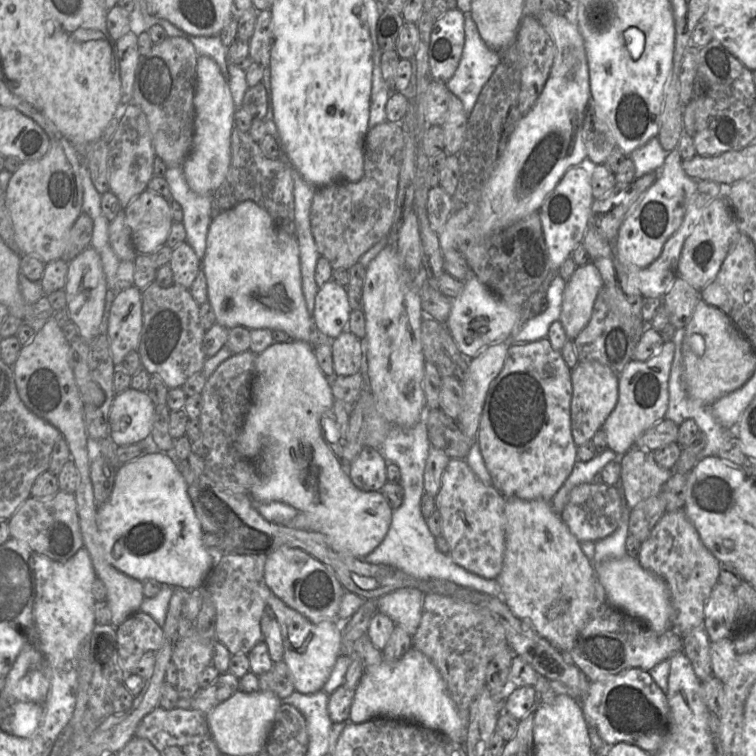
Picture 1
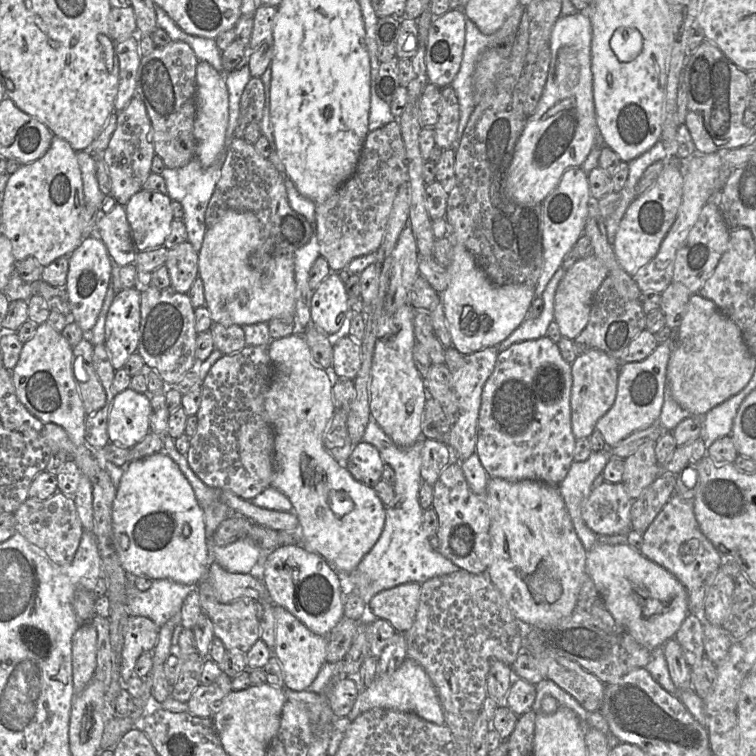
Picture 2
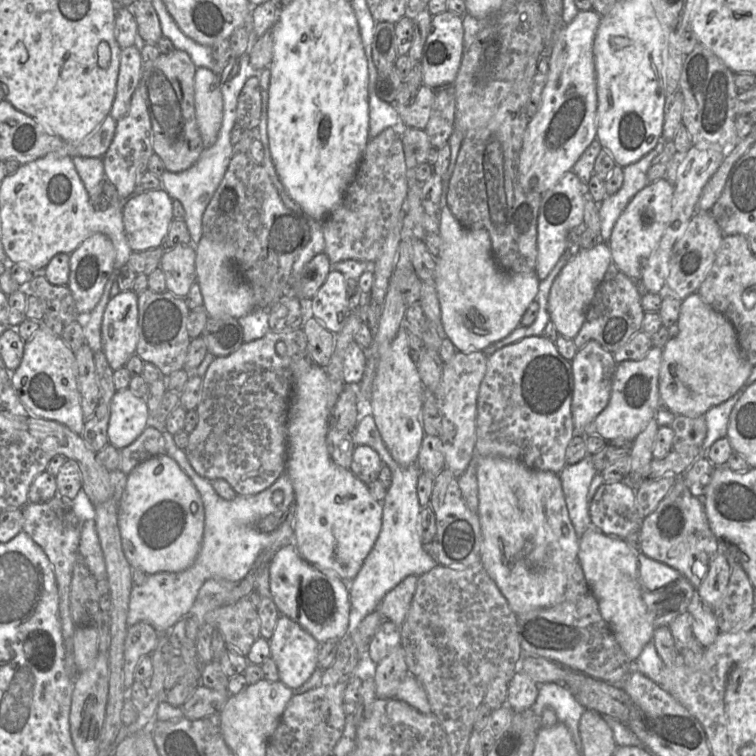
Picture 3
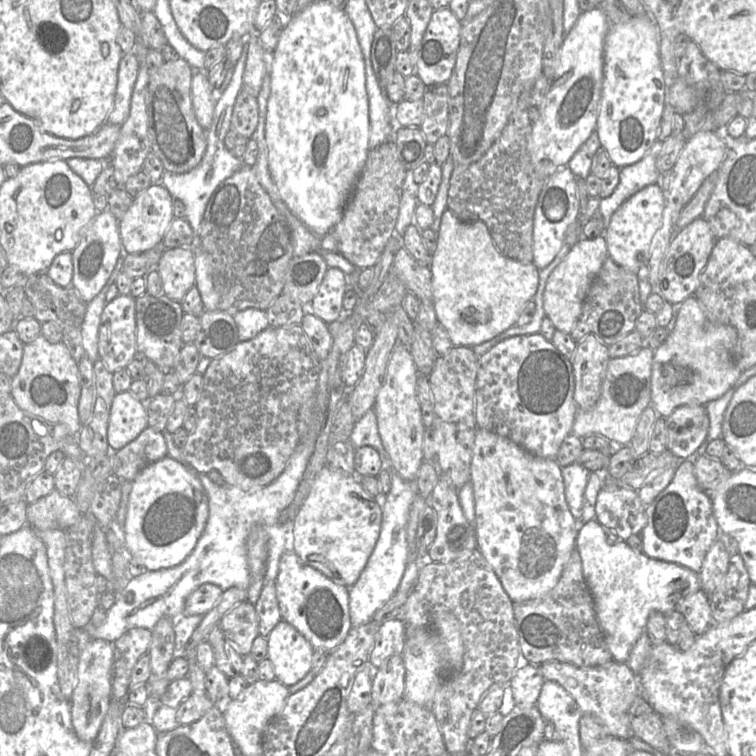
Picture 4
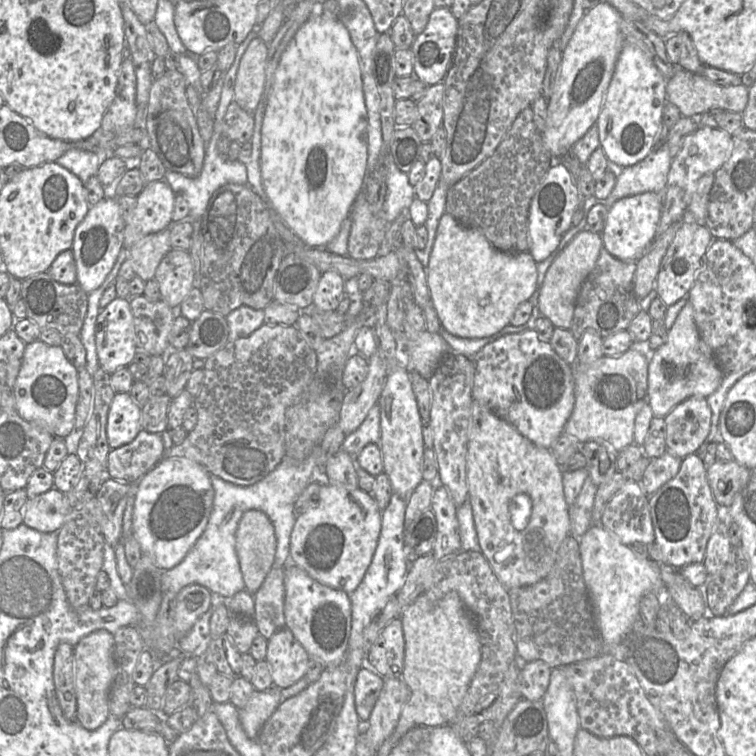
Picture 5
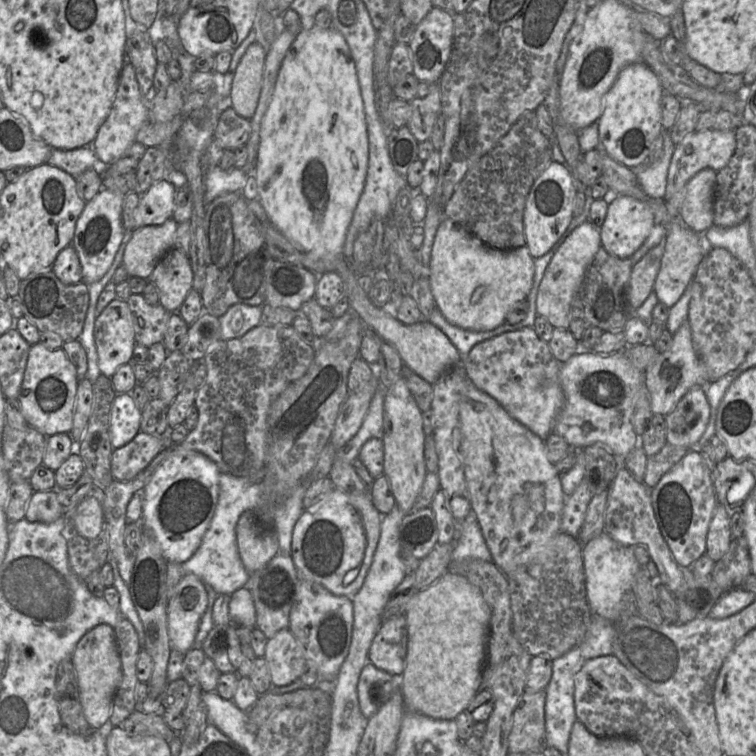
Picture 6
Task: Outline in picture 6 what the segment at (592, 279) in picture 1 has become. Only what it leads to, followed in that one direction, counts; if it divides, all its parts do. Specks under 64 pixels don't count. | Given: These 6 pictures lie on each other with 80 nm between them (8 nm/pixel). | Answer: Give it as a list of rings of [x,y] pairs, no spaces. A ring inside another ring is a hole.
[[[586,221],[572,231],[549,262],[538,288],[536,312],[554,328],[569,329],[573,297],[600,247],[600,228]]]

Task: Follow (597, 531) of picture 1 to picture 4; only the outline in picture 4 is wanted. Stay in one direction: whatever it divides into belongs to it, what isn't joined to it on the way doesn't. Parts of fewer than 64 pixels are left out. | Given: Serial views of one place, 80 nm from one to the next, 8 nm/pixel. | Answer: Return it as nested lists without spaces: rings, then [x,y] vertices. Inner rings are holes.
[[[604,477],[604,485],[597,495],[595,514],[595,520],[624,541],[632,535],[640,535],[647,524],[646,506],[637,491],[621,488],[608,477]]]

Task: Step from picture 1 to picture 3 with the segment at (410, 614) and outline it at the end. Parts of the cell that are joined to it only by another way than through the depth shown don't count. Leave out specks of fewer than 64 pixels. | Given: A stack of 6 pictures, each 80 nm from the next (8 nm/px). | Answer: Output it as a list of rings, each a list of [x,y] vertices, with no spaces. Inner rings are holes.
[[[409,575],[385,594],[376,611],[398,627],[405,620],[416,590],[418,576]]]

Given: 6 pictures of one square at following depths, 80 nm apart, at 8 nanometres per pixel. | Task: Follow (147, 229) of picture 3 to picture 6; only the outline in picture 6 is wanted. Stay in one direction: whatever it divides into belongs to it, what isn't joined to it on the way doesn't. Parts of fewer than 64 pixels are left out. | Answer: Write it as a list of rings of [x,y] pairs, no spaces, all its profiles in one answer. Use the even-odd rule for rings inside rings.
[[[161,179],[142,194],[133,212],[134,229],[161,225],[171,218],[174,212],[176,190],[171,182]]]

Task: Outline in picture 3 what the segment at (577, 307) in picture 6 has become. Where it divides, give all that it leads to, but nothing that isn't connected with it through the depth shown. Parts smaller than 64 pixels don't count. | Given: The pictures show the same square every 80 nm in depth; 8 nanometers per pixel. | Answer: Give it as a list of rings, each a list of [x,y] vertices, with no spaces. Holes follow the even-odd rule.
[[[611,263],[596,289],[584,324],[572,340],[577,349],[582,348],[588,341],[595,340],[613,354],[634,334],[641,331],[644,313],[638,282],[629,278],[614,263]]]

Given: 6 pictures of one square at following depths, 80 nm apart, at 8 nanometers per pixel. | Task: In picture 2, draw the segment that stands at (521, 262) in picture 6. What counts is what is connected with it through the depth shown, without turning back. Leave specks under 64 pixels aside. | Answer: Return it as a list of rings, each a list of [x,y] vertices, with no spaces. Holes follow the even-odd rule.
[[[451,238],[453,254],[446,267],[448,286],[441,293],[441,303],[452,346],[463,356],[486,347],[497,347],[526,319],[535,287],[493,284],[467,248]]]

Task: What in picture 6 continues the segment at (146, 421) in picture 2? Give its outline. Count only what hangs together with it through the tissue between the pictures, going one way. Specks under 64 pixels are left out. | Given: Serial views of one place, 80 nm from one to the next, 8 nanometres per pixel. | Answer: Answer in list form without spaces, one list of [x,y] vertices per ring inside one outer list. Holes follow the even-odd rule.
[[[130,393],[115,396],[110,415],[110,440],[114,449],[126,445],[140,432],[141,411]]]

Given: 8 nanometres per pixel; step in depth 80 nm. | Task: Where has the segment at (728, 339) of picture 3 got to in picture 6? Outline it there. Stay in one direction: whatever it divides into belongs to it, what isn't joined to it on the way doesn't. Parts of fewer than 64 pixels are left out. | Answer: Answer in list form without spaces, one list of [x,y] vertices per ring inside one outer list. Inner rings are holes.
[[[688,319],[673,334],[672,345],[666,352],[658,353],[644,372],[644,385],[650,397],[653,414],[667,415],[680,399],[695,385],[709,384],[707,372],[694,351]]]

